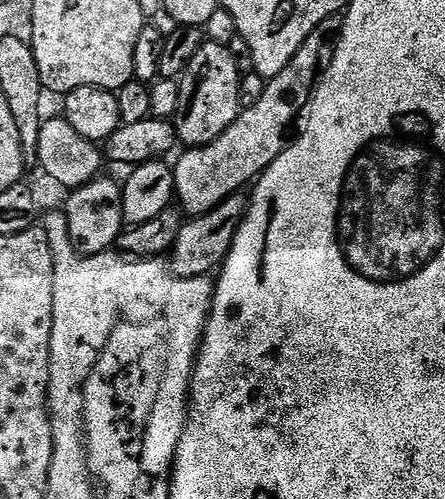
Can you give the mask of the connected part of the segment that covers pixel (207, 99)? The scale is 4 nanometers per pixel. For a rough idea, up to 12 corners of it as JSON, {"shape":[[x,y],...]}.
{"shape":[[203,42],[174,126],[188,147],[238,118],[241,72],[229,46]]}

